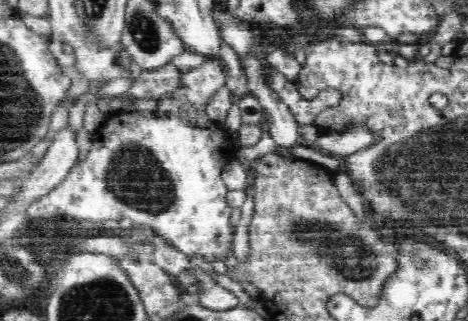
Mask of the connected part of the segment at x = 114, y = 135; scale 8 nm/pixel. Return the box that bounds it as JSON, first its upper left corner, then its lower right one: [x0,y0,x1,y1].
[27,58,236,263]

